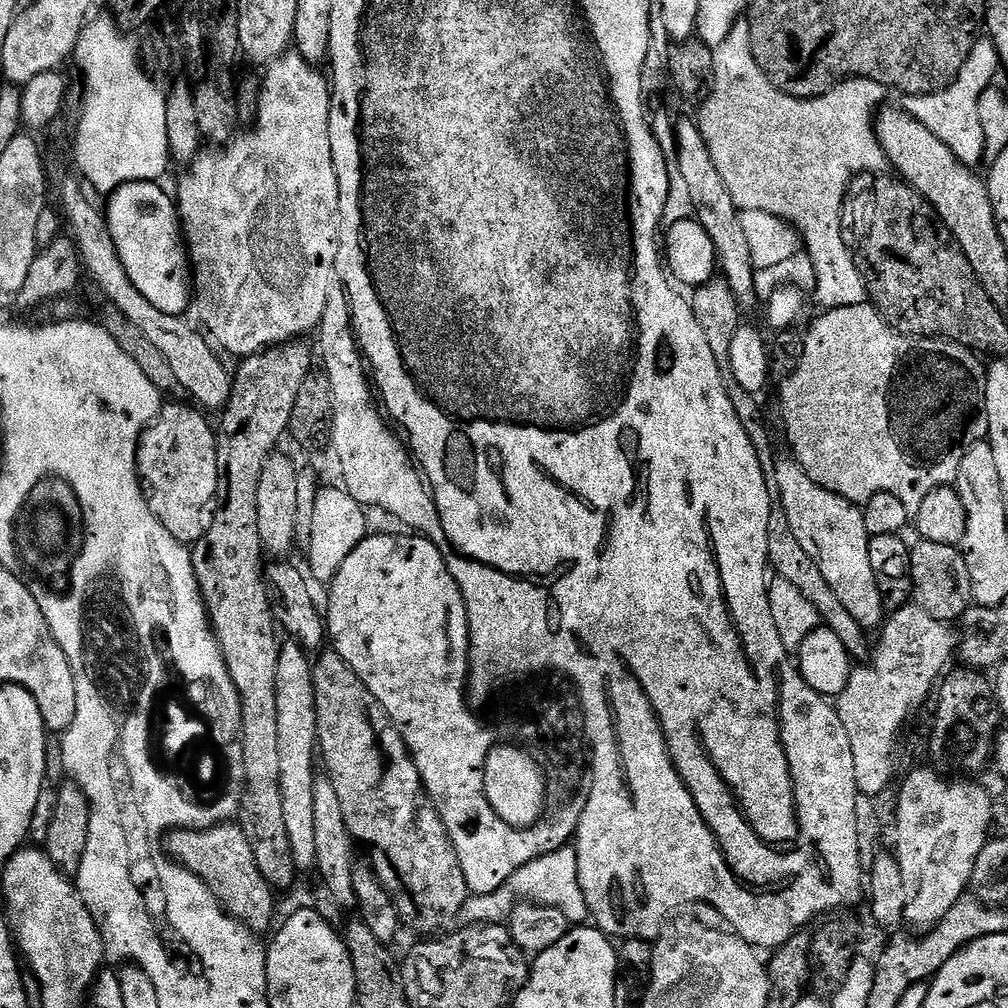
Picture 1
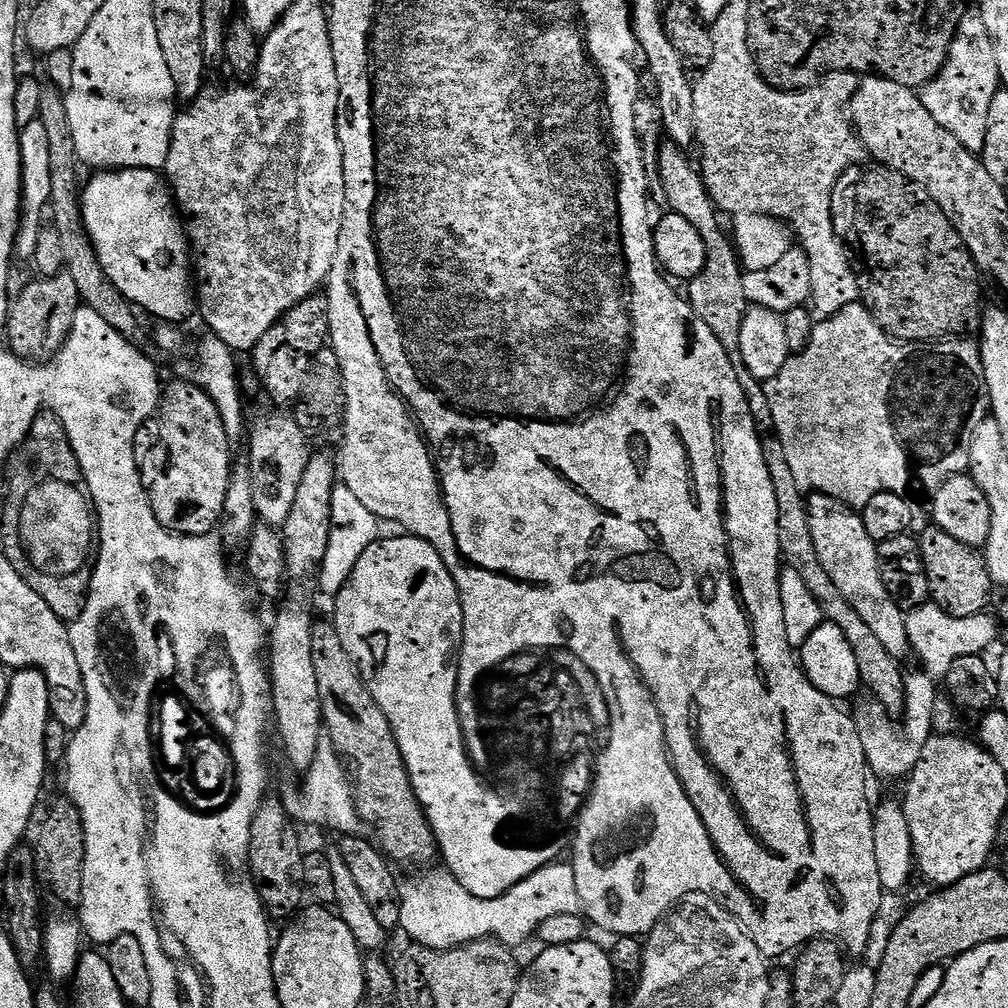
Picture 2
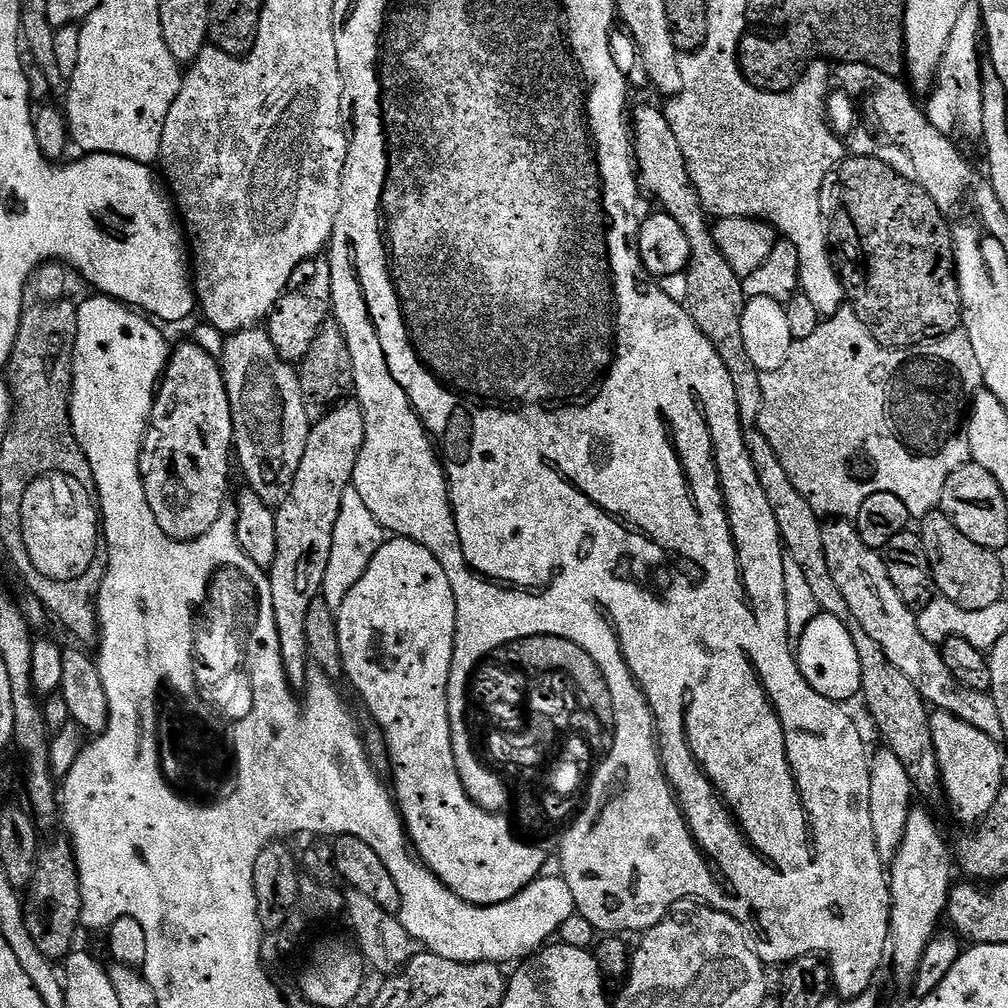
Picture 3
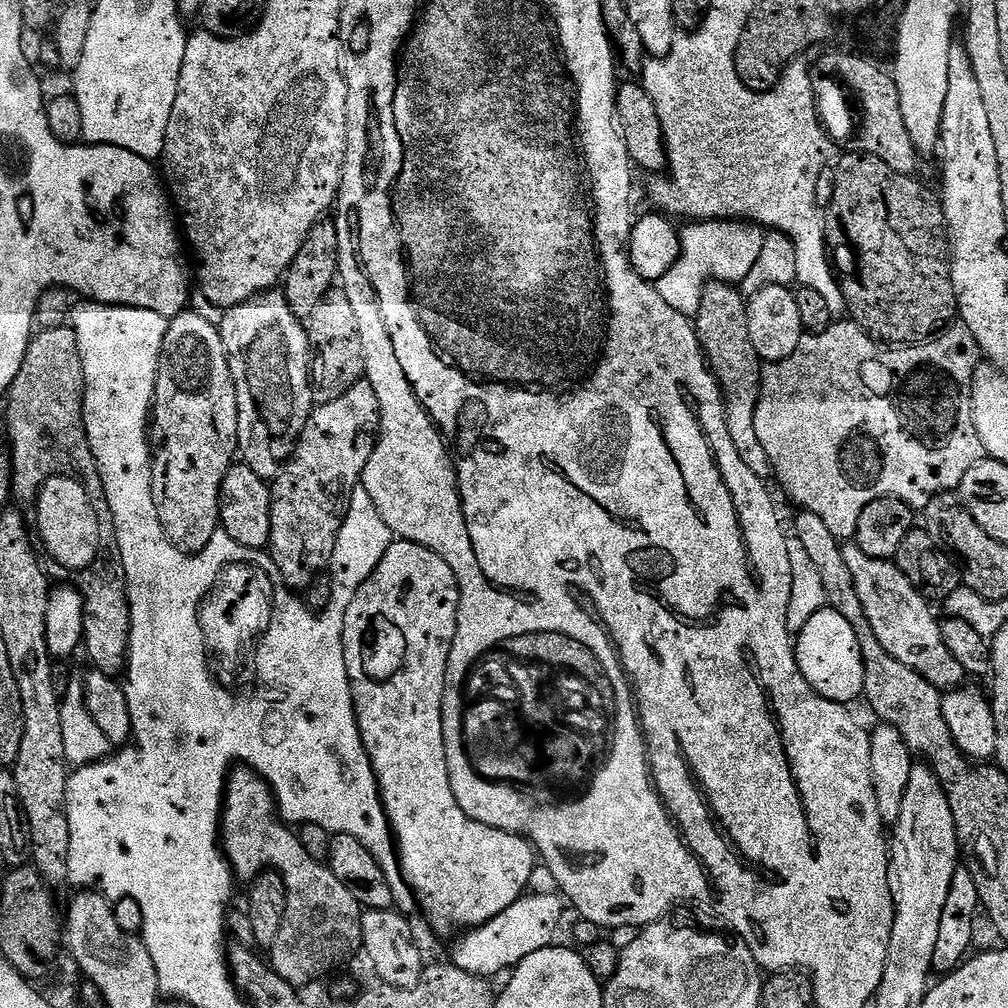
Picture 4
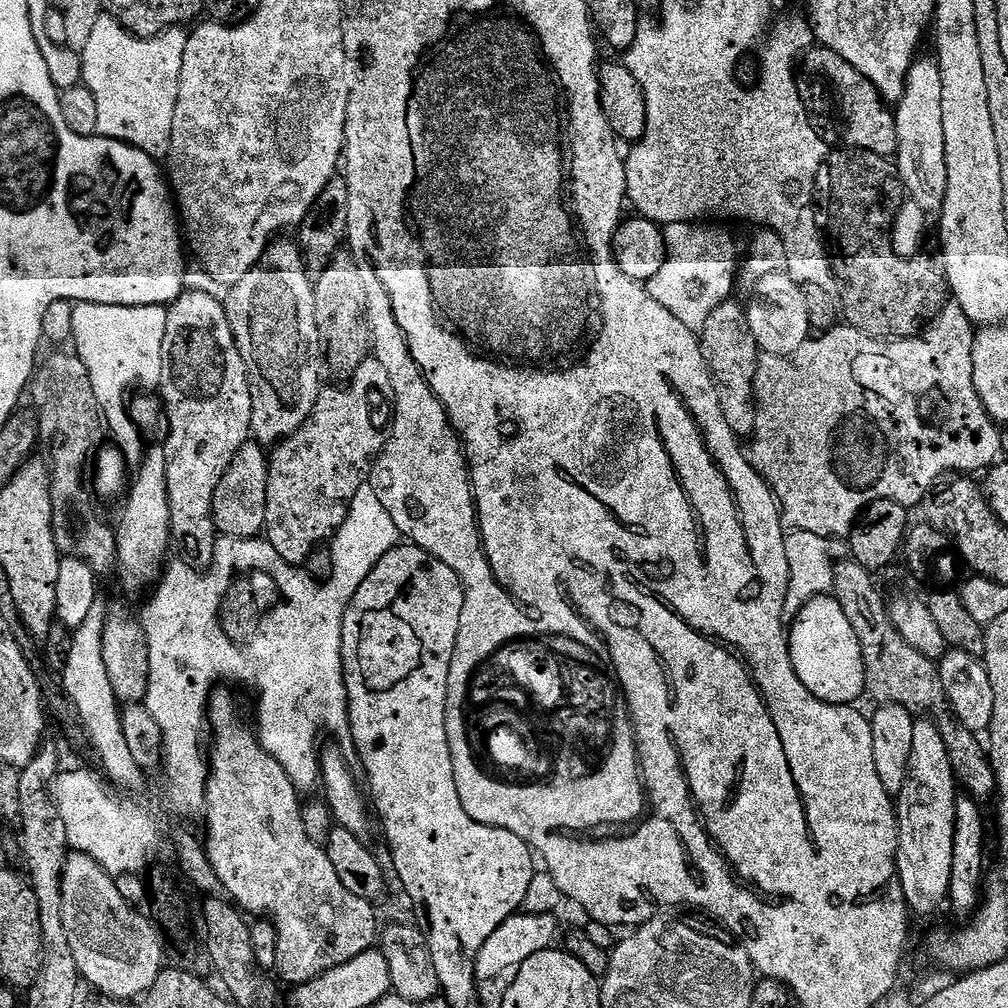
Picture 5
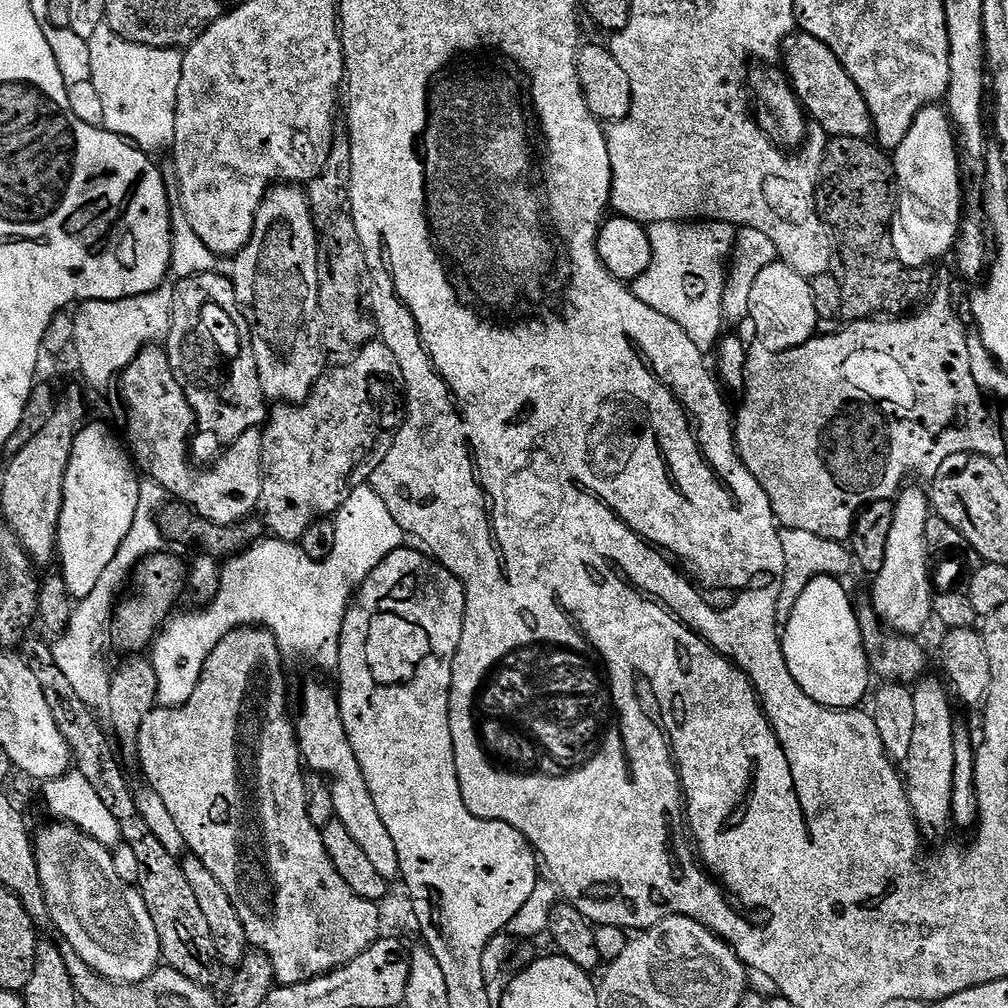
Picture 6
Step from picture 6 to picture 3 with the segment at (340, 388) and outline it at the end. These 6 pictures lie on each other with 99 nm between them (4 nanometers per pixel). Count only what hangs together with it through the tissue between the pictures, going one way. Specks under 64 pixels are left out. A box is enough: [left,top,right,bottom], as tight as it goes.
[270,402,366,686]

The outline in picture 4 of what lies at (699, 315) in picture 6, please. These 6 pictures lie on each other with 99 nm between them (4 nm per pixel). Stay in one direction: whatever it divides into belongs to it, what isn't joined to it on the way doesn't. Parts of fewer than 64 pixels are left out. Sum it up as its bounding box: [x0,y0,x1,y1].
[655,220,766,318]

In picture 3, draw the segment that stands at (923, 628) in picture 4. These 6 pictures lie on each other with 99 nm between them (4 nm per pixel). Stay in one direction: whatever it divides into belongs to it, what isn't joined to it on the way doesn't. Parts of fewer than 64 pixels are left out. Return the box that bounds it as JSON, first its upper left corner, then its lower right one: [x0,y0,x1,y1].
[822,518,1006,741]

